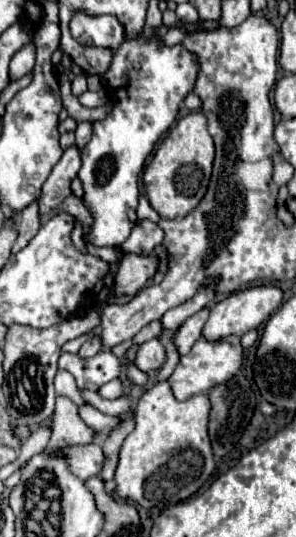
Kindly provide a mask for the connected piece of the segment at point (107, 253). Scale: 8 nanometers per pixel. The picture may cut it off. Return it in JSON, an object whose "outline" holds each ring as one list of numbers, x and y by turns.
{"outline":[[87,245,87,249,89,249,91,255,103,259,103,261,109,263,109,265,113,265,115,261,119,261,119,257,121,257,119,249,113,249,113,251,111,251,111,249,105,249,105,247,93,247,93,245]]}

